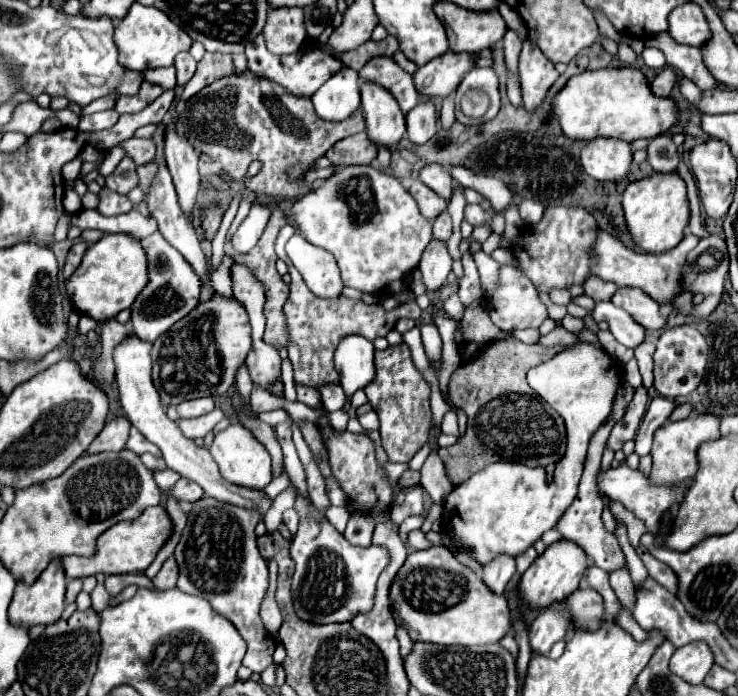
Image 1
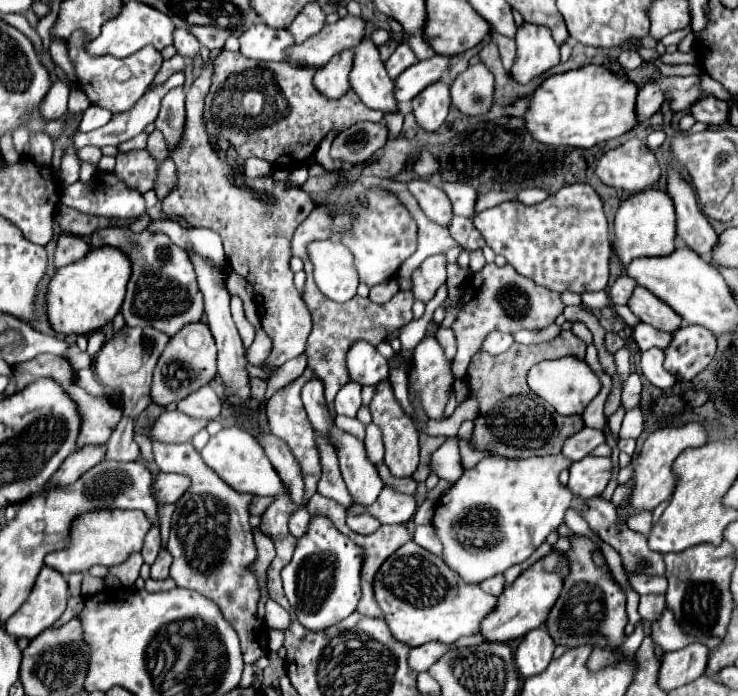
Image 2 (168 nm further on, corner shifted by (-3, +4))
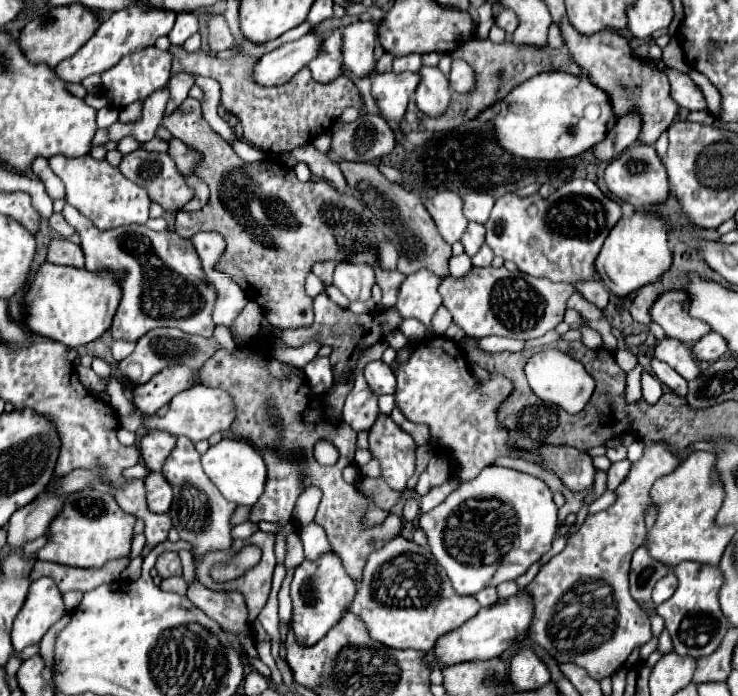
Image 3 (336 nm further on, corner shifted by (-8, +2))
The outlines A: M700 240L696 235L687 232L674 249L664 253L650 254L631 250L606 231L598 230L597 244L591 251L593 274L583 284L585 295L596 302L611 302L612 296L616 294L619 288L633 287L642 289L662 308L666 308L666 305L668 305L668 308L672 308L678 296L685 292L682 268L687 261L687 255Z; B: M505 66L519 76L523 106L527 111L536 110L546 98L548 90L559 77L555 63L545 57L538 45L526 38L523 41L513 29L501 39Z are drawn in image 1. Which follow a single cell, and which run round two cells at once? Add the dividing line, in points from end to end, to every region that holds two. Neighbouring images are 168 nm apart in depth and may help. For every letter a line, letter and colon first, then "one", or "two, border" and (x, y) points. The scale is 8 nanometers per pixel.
A: two, border (592, 274), (605, 280), (610, 280), (619, 287)
B: two, border (523, 41), (520, 45), (516, 74)

